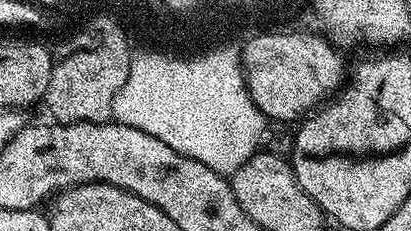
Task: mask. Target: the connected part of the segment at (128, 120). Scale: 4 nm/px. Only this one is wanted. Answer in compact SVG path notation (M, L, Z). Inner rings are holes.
M227 53L202 58L192 56L185 60L151 55L134 58L130 74L126 74L126 82L122 82L122 88L114 98L112 114L115 123L134 126L134 130L142 130L166 142L166 146L178 150L178 154L194 158L202 162L202 166L210 166L210 170L219 172L225 178L231 177L250 157L256 155L265 135L266 118L250 98L244 81L242 58Z

